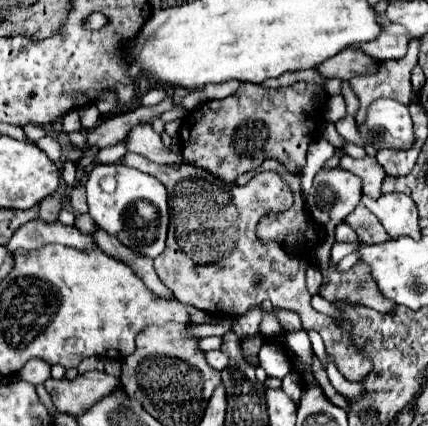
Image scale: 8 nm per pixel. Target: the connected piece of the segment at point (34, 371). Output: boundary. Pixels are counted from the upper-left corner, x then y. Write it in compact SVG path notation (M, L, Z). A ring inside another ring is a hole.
M29 360L21 372L19 372L21 380L31 382L31 384L41 384L51 376L51 366L45 364L45 360Z

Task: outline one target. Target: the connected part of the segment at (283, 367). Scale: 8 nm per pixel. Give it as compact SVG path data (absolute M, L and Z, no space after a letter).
M263 346L259 350L259 366L267 372L267 376L271 378L285 378L285 374L289 372L289 362L283 356L281 350L273 348L273 346Z

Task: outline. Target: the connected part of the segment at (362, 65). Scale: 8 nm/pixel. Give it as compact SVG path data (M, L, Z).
M347 48L345 52L339 52L337 56L325 60L325 64L317 66L315 70L325 76L325 78L341 78L341 80L349 80L357 74L363 72L371 72L377 68L377 60L369 58L367 54L355 50L355 48Z

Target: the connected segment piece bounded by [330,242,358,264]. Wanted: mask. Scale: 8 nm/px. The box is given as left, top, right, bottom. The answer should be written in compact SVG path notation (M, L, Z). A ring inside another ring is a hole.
M335 242L332 246L331 252L330 252L330 261L332 263L337 264L340 262L346 255L349 254L350 248L352 248L353 252L357 250L358 243L338 243Z

